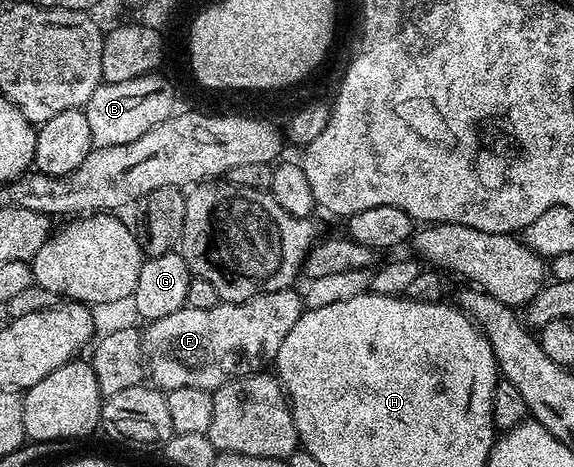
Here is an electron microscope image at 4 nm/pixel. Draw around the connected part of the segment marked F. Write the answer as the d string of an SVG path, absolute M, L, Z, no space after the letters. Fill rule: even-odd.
M273 291L243 303L219 301L212 309L185 306L168 317L147 322L140 342L149 382L163 392L187 387L213 393L235 376L261 372L265 363L277 360L284 337L300 321L304 299L296 292Z

